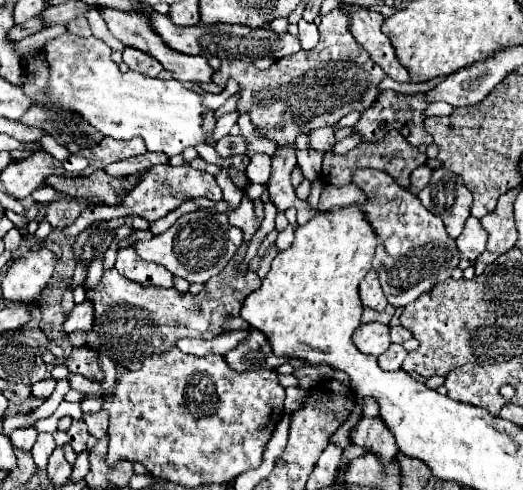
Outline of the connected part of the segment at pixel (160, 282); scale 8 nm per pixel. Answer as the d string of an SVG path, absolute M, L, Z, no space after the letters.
M132 247L118 251L116 269L122 277L126 277L134 283L140 283L140 285L156 285L162 289L174 287L174 277L168 269L162 269L160 265L140 259Z

